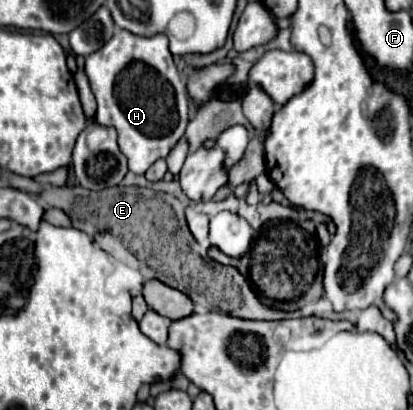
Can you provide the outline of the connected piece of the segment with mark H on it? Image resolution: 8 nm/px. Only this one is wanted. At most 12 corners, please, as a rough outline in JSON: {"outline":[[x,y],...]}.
{"outline":[[117,29],[87,57],[95,121],[145,173],[185,135],[165,35]]}

